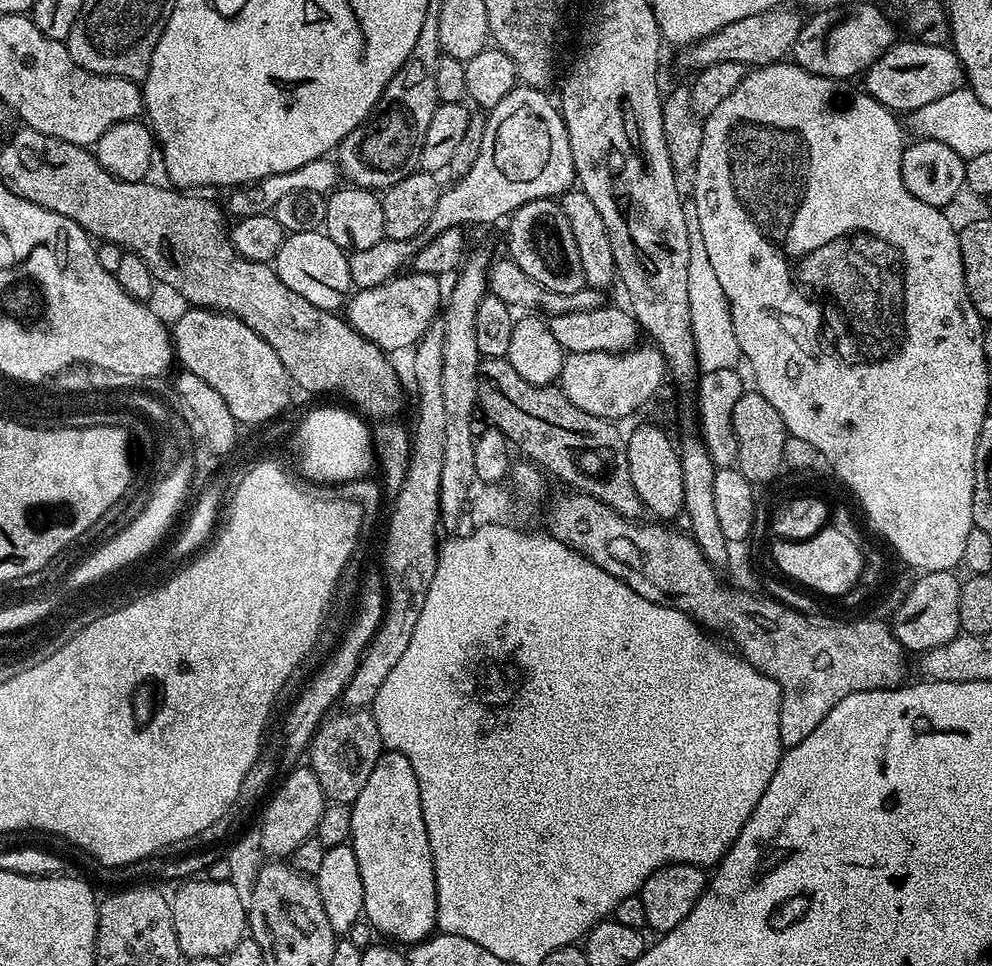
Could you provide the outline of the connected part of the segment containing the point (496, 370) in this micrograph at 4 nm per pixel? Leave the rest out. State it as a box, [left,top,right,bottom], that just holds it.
[478,356,646,521]

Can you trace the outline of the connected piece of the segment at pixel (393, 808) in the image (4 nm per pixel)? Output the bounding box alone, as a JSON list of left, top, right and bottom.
[350,751,437,946]

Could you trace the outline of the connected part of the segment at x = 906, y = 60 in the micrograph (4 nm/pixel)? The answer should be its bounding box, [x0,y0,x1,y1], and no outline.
[863,38,966,114]

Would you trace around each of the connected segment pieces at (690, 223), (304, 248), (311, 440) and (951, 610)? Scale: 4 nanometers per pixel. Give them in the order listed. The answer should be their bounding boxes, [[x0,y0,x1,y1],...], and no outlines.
[[683,199,742,373],[274,230,354,312],[296,406,377,486],[891,570,962,653]]

